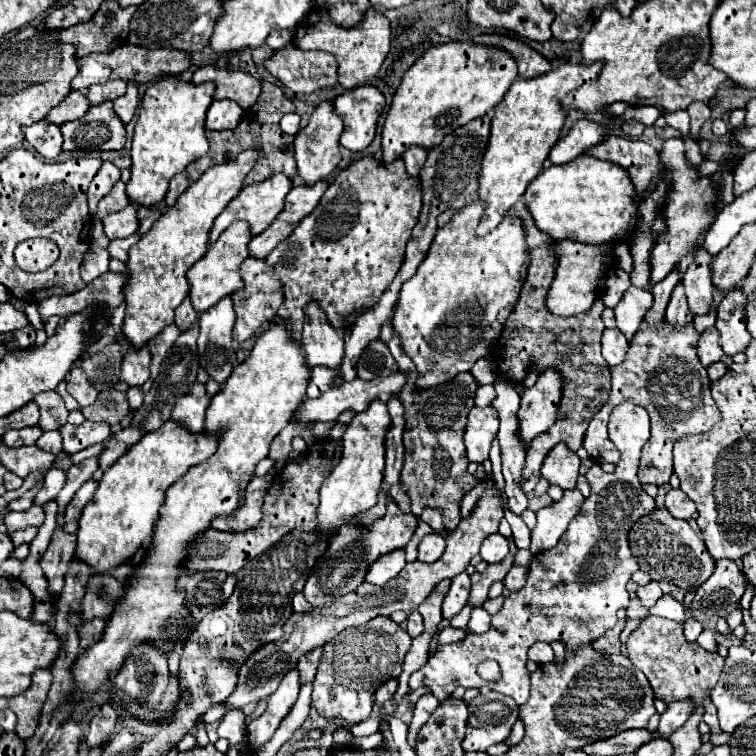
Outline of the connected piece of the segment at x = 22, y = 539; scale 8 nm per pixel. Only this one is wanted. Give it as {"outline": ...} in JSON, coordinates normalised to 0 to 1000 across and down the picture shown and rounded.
{"outline":[[[34,697],[34,700],[26,700],[26,702],[19,702],[19,708],[13,708],[13,713],[19,713],[19,721],[29,721],[29,718],[40,718],[45,710],[48,710],[50,700],[48,697]]]}

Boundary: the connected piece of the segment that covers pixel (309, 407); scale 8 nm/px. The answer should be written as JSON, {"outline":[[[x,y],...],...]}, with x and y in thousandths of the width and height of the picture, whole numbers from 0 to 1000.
{"outline":[[[532,493],[516,499],[500,499],[492,504],[468,501],[455,507],[450,515],[434,515],[429,522],[418,528],[405,528],[394,541],[397,560],[418,560],[418,557],[442,557],[452,544],[481,544],[497,525],[503,530],[513,530],[519,520],[526,520],[537,499]]]}

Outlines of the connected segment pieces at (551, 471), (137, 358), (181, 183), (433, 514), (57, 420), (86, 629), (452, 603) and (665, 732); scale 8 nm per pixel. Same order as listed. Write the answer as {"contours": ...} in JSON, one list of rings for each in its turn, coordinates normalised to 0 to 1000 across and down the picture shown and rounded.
{"contours":[[[[738,586],[717,612],[717,631],[743,647],[762,647],[767,607],[746,586]]],[[[196,459],[172,464],[161,478],[161,504],[167,504],[172,512],[188,512],[198,501],[198,475]]],[[[246,229],[230,231],[230,237],[225,237],[225,247],[222,247],[222,255],[220,255],[220,261],[217,261],[220,271],[222,271],[222,274],[230,271],[233,263],[246,253],[249,245],[251,245],[251,242],[249,242],[249,237],[246,237]]],[[[563,671],[563,673],[558,676],[556,687],[558,687],[561,692],[566,692],[566,694],[571,697],[571,702],[577,702],[577,705],[590,702],[590,697],[587,697],[587,681],[585,681],[585,676],[582,676],[582,673]]],[[[58,517],[45,525],[45,530],[53,538],[53,557],[50,565],[56,570],[79,567],[87,560],[87,538],[82,525],[74,517]]],[[[111,819],[111,824],[106,827],[106,832],[103,832],[103,840],[106,840],[106,856],[108,858],[116,858],[116,856],[122,856],[130,845],[132,845],[132,840],[135,840],[135,832],[138,832],[138,819]]],[[[608,758],[606,763],[598,766],[595,782],[587,790],[587,800],[585,800],[585,816],[587,819],[598,819],[614,800],[622,784],[622,763],[616,758]]],[[[886,930],[881,943],[873,948],[870,970],[876,978],[886,978],[886,972],[907,956],[907,946],[913,946],[913,930]]]]}

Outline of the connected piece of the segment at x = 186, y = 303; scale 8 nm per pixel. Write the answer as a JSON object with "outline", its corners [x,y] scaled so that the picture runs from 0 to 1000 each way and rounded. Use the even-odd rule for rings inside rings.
{"outline":[[[246,393],[238,403],[235,403],[235,409],[233,409],[233,433],[238,435],[238,438],[246,438],[246,433],[251,433],[257,425],[259,425],[259,419],[262,419],[262,414],[257,411],[257,406],[254,406],[254,401],[251,401],[251,396]]]}

